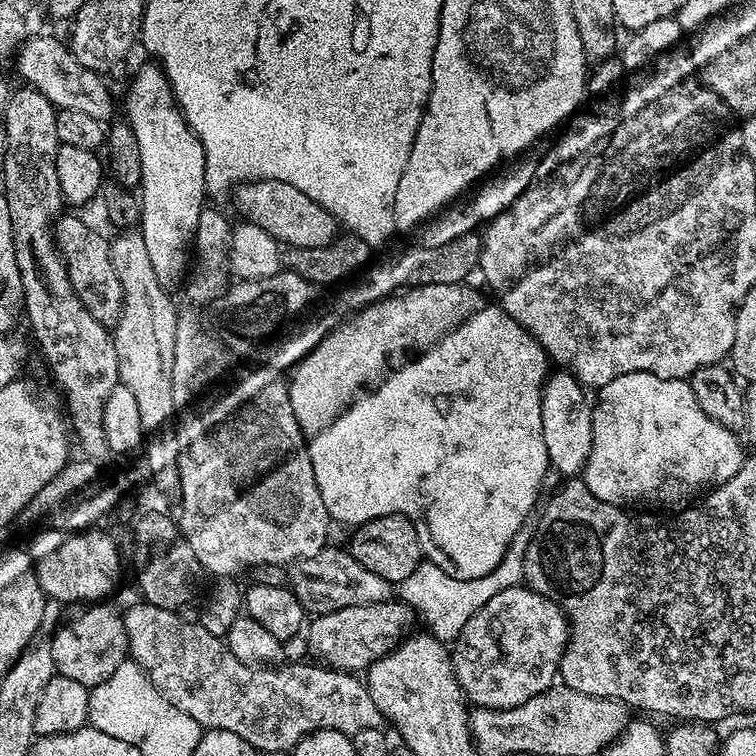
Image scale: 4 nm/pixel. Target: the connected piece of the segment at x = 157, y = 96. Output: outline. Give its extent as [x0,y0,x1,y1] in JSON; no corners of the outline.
[124,62,206,290]

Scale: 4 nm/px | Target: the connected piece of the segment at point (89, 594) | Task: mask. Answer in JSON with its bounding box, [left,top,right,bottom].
[26,528,122,606]

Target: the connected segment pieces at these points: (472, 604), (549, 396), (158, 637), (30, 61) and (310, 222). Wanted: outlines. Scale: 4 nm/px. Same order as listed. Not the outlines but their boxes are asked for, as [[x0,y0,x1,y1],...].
[[398,527,532,642],[542,370,593,478],[122,602,385,754],[16,32,114,123],[235,180,338,248]]

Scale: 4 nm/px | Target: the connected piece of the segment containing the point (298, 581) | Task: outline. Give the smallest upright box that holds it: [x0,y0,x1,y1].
[287,547,393,616]

